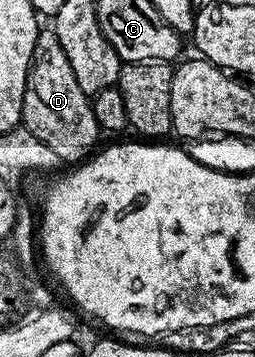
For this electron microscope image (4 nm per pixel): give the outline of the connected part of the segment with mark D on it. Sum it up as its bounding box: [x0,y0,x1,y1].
[21,31,99,163]

